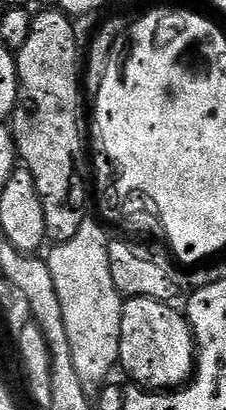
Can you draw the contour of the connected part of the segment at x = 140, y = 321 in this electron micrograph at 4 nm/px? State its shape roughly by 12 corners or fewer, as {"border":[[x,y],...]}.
{"border":[[126,299],[121,370],[151,392],[190,382],[194,330],[155,299]]}

